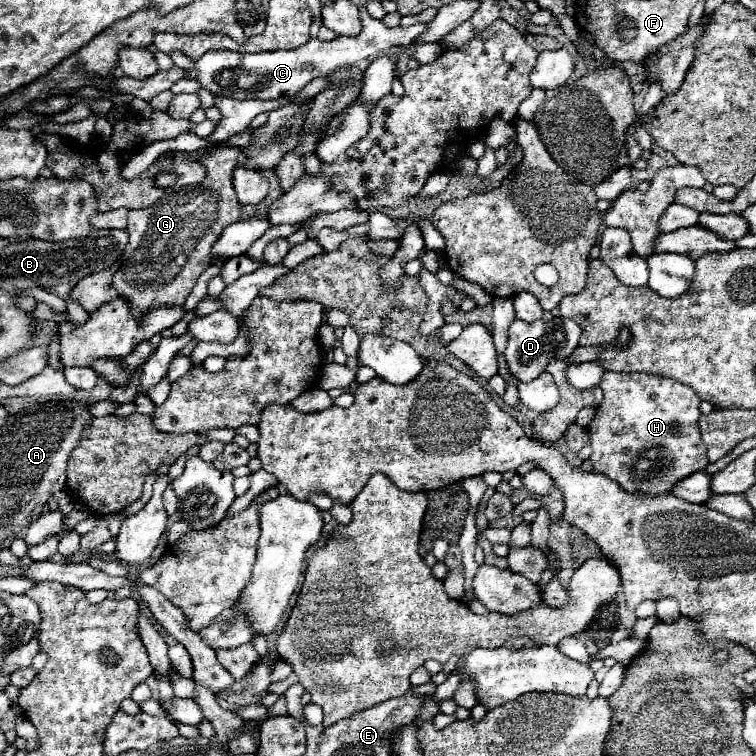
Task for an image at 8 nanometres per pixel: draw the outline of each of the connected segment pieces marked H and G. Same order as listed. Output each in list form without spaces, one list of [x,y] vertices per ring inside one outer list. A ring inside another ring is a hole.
[[[605,372],[599,386],[605,396],[587,428],[595,472],[607,476],[625,492],[661,496],[671,492],[679,480],[705,470],[709,464],[707,446],[697,426],[701,400],[693,388],[645,372]],[[653,448],[657,448],[659,456],[653,456]]]
[[[231,142],[217,144],[209,154],[203,154],[199,150],[191,152],[191,160],[197,160],[205,166],[205,182],[201,182],[201,196],[205,200],[193,202],[193,204],[163,204],[165,198],[157,200],[157,204],[143,208],[143,210],[131,210],[129,216],[129,244],[119,260],[119,270],[113,276],[113,286],[119,292],[127,304],[133,308],[133,316],[141,318],[145,312],[159,308],[159,306],[181,306],[185,298],[189,296],[191,288],[195,286],[197,278],[205,272],[205,268],[211,264],[211,248],[225,230],[225,226],[239,220],[239,202],[233,190],[233,168],[237,166],[239,146],[231,146]]]

